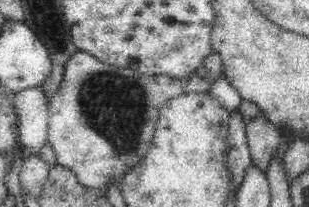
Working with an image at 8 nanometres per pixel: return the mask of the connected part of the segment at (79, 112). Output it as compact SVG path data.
M82 51L73 53L65 62L63 75L57 91L48 100L48 137L55 153L55 163L71 168L77 179L87 188L103 189L109 183L119 186L121 175L129 171L135 163L141 161L149 149L151 135L157 123L161 105L172 97L185 94L187 91L203 92L211 87L208 77L193 75L189 78L173 80L167 75L143 76L129 68L119 68L97 61L91 54Z

